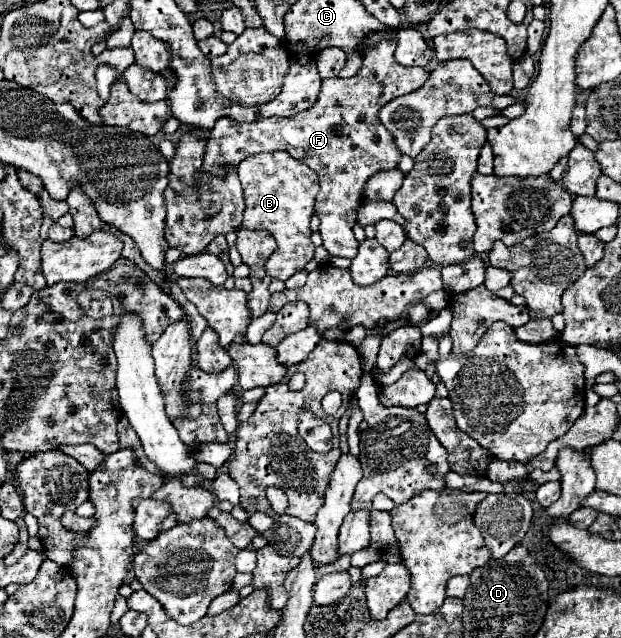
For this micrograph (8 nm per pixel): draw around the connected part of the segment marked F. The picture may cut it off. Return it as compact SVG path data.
M394 38L382 40L364 54L362 68L356 76L348 80L322 80L322 90L316 104L296 116L274 116L258 122L236 122L222 116L216 120L216 126L210 132L202 164L204 170L216 174L222 172L224 164L238 164L244 156L272 150L286 150L296 160L304 160L304 164L310 166L320 180L320 192L314 208L320 218L322 246L330 256L354 258L358 254L358 240L352 234L352 226L356 224L356 210L362 204L362 186L368 176L380 170L396 168L402 158L392 134L382 128L378 112L392 98L418 90L428 78L428 70L424 68L408 68L398 64L394 58L394 48Z

